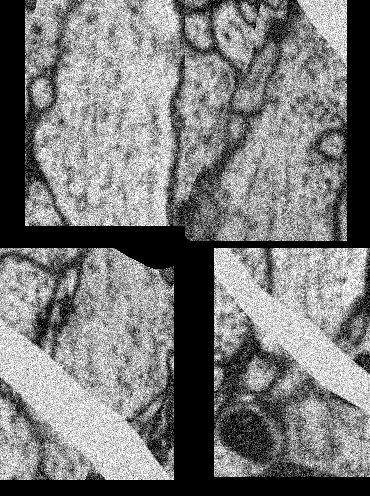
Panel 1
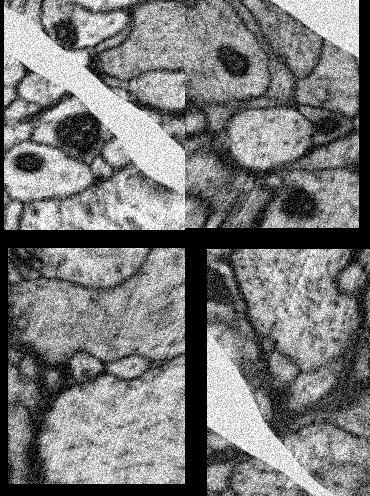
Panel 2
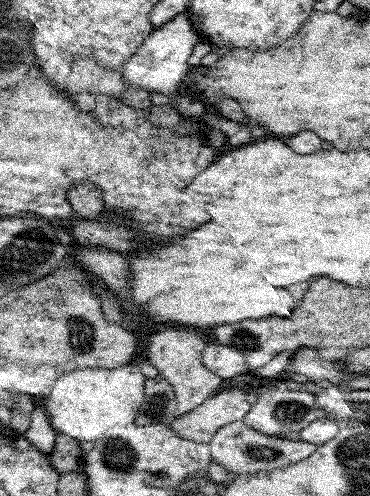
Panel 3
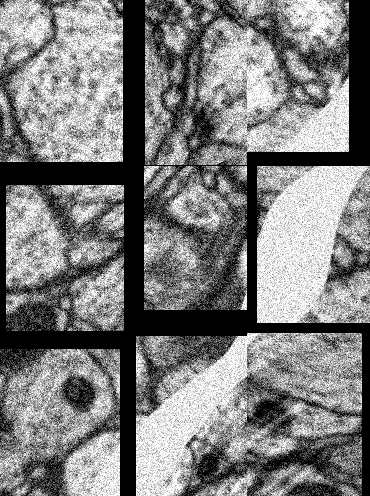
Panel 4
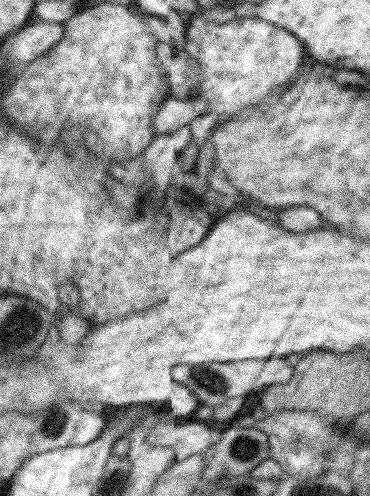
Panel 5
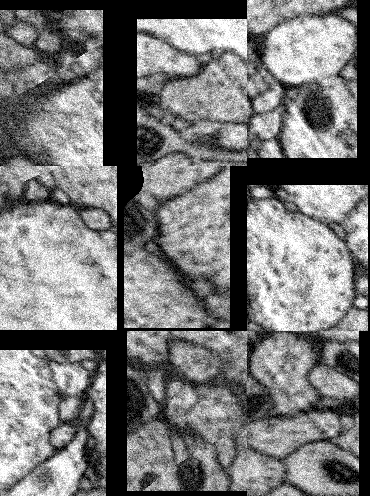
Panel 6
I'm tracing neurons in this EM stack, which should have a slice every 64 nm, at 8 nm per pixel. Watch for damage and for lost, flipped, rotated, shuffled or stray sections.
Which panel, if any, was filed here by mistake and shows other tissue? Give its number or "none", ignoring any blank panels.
none

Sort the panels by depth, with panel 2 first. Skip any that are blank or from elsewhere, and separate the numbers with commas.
2, 4, 6, 3, 1, 5

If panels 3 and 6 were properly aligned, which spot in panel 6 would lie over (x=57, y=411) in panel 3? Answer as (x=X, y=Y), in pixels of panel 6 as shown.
(x=266, y=51)

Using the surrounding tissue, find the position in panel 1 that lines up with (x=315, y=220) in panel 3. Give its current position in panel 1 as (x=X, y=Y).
(x=116, y=103)

